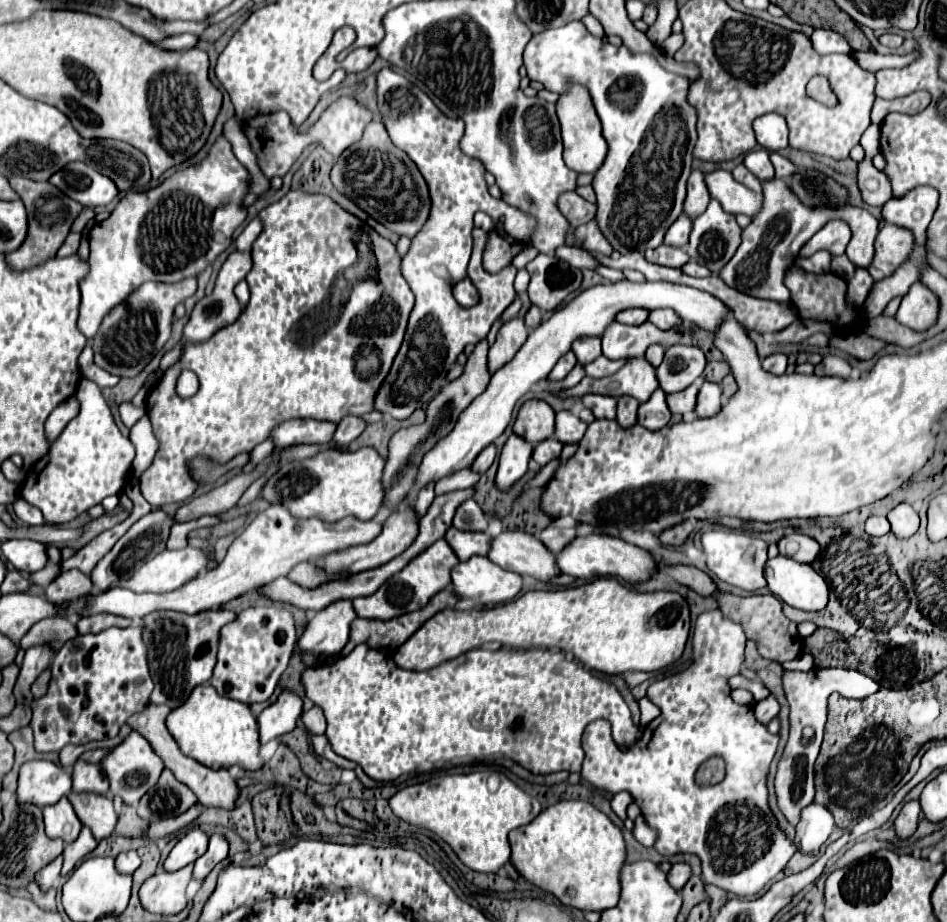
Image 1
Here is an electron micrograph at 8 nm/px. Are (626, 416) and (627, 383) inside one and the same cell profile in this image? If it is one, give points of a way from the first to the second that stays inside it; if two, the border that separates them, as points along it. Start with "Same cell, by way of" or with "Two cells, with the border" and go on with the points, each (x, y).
Two cells, with the border (617, 400), (618, 398), (629, 396), (637, 399), (637, 401), (641, 403)

